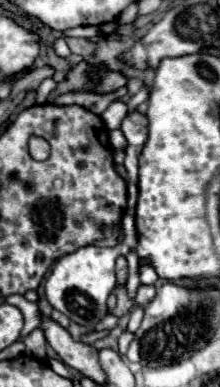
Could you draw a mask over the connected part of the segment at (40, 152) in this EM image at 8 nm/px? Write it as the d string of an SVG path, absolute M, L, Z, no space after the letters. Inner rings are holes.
M33 136L29 142L29 152L35 160L43 161L50 155L50 145L44 138Z

